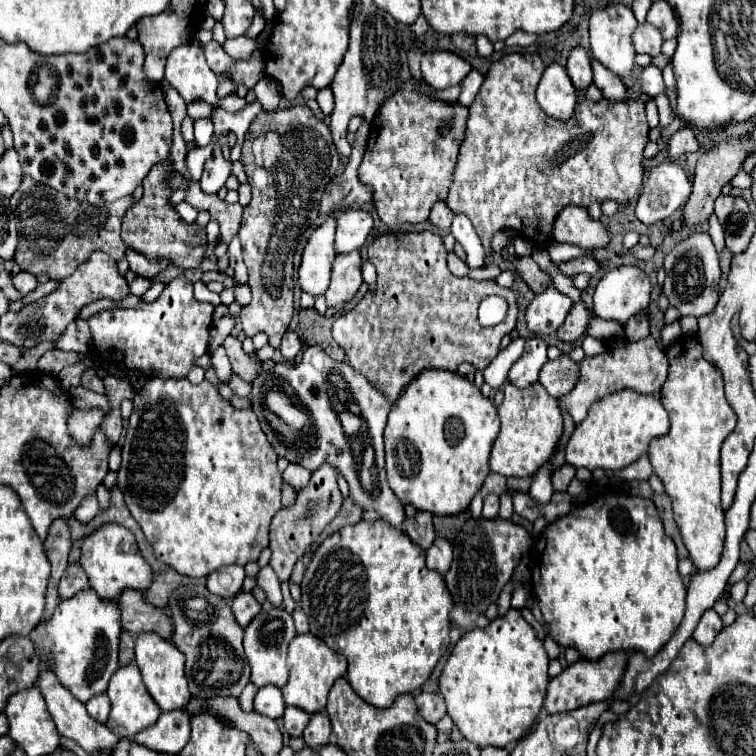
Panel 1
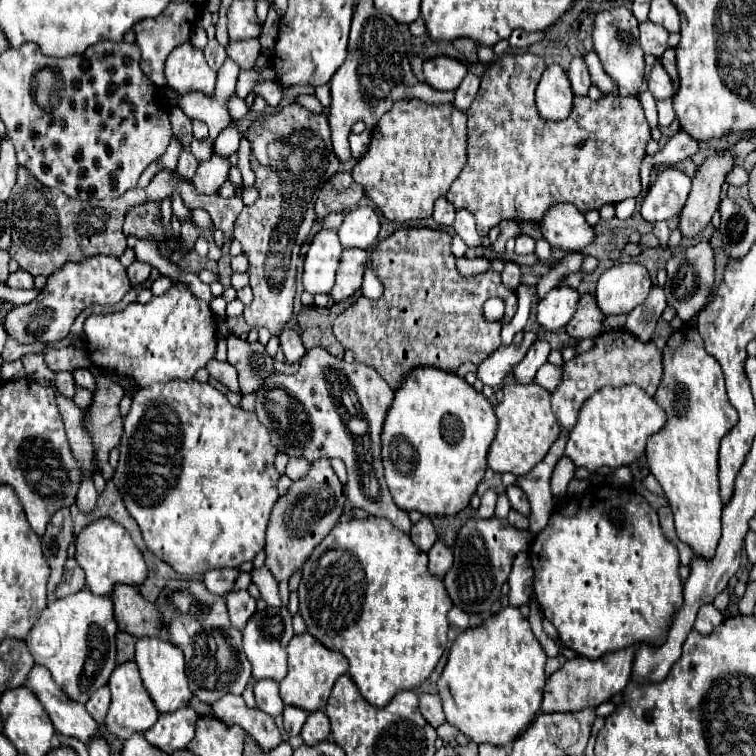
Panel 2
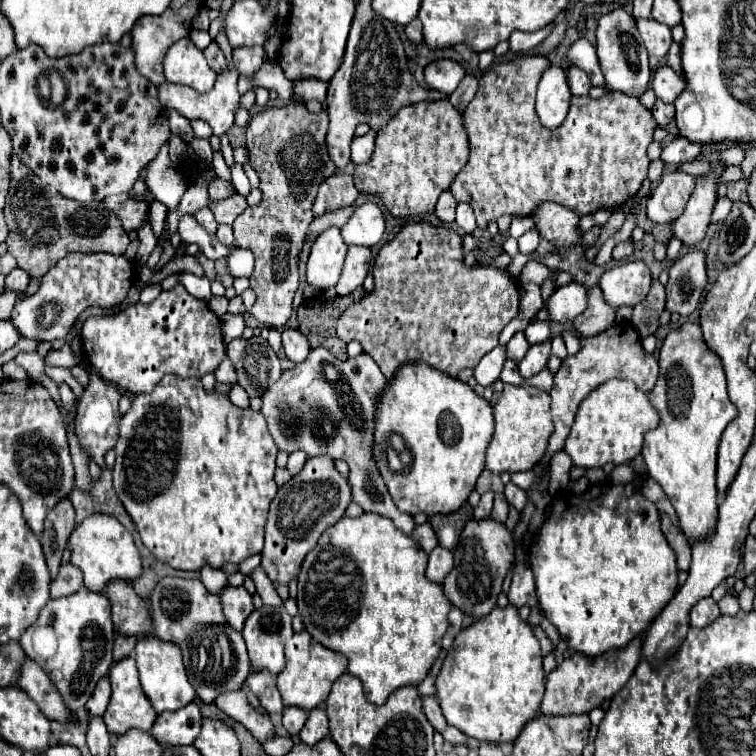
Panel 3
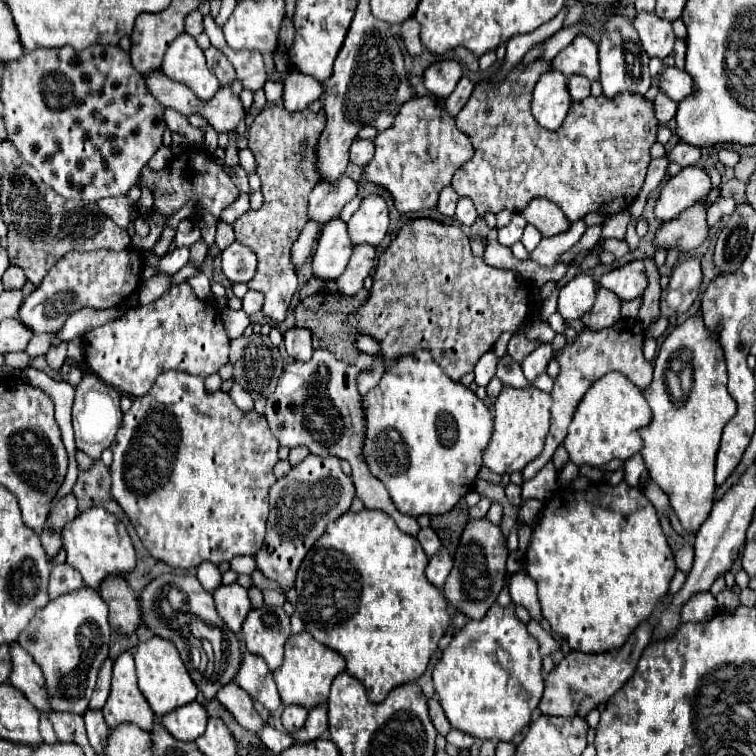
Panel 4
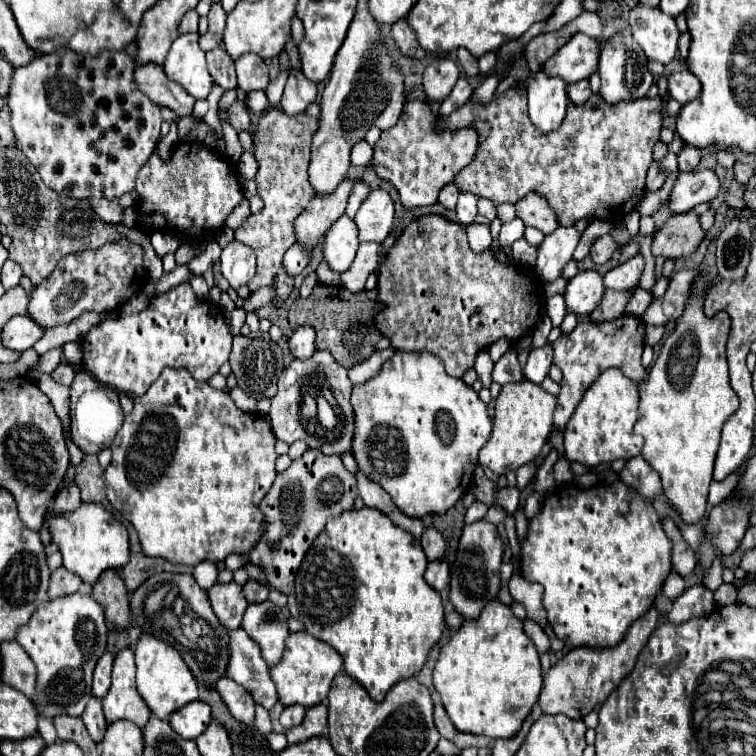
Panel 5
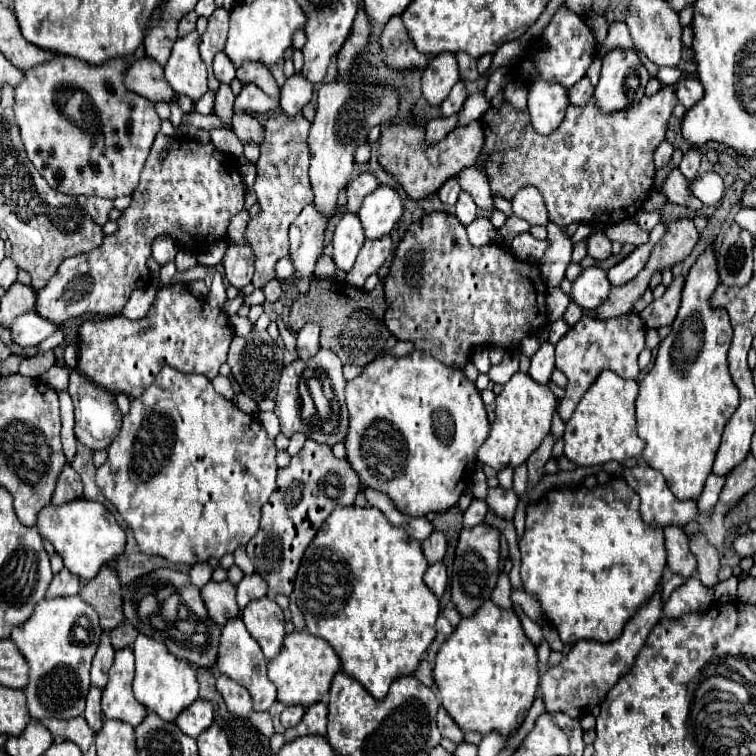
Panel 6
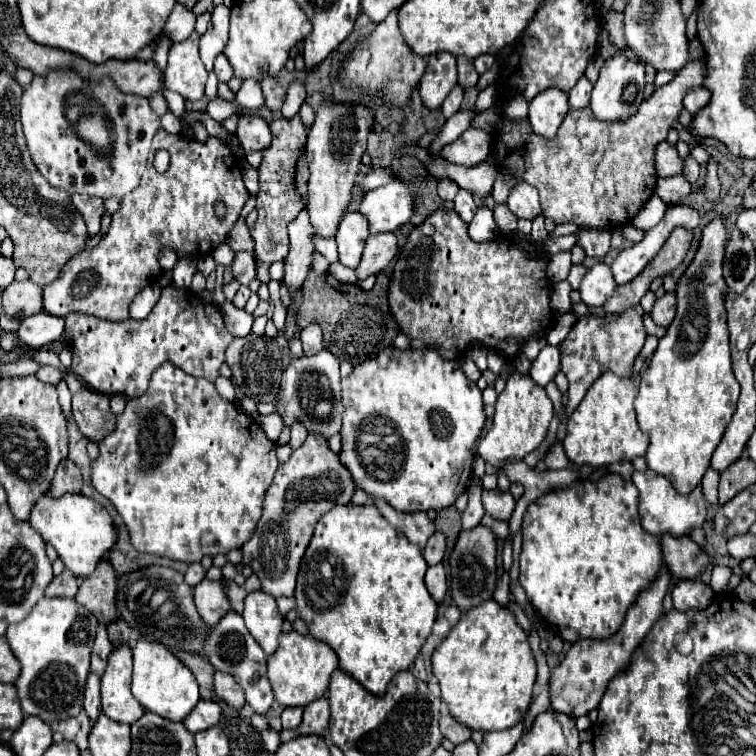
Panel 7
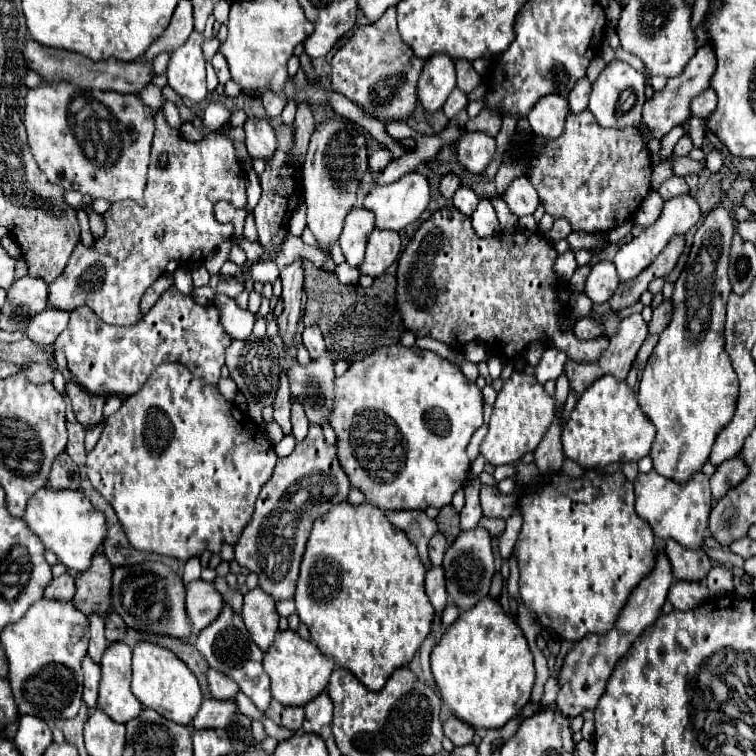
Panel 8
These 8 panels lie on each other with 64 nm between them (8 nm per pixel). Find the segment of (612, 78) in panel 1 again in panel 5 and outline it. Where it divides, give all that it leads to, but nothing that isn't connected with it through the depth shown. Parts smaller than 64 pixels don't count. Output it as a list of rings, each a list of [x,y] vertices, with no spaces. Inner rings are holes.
[[[576,34],[544,64],[544,72],[548,76],[560,76],[566,84],[584,80],[598,70],[598,54],[600,44],[594,38]]]

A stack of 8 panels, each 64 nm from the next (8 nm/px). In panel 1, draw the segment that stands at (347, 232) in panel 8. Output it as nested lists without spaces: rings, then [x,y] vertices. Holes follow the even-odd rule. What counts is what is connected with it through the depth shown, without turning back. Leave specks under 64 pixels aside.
[[[326,218],[308,238],[300,268],[298,268],[298,284],[304,292],[312,296],[322,296],[326,292],[326,284],[330,284],[330,264],[334,260],[334,218]]]

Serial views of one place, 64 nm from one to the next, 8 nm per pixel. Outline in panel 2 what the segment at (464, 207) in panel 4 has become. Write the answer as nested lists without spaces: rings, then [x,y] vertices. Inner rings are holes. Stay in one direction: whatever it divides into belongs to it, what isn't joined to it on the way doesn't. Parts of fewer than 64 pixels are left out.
[[[456,210],[456,220],[452,224],[454,232],[464,240],[464,244],[468,248],[478,248],[482,242],[480,242],[480,236],[476,232],[476,224],[474,224],[474,216],[470,216],[470,212],[466,210]]]

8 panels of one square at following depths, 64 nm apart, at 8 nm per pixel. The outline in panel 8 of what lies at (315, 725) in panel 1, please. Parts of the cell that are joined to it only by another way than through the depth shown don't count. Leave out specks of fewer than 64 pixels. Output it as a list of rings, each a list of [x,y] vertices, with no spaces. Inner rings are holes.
[[[322,692],[316,700],[308,702],[304,706],[304,724],[302,724],[302,730],[304,732],[314,732],[314,734],[320,734],[320,730],[324,726],[330,726],[332,722],[332,700],[328,698],[326,692]]]

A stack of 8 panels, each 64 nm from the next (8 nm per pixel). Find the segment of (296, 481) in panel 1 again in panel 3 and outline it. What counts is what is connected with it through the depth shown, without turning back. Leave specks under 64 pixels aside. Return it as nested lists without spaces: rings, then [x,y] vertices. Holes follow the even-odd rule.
[[[292,452],[290,454],[290,458],[288,458],[288,472],[292,474],[292,476],[296,476],[300,470],[302,470],[302,466],[306,464],[306,460],[308,460],[308,456],[306,456],[306,452]]]

